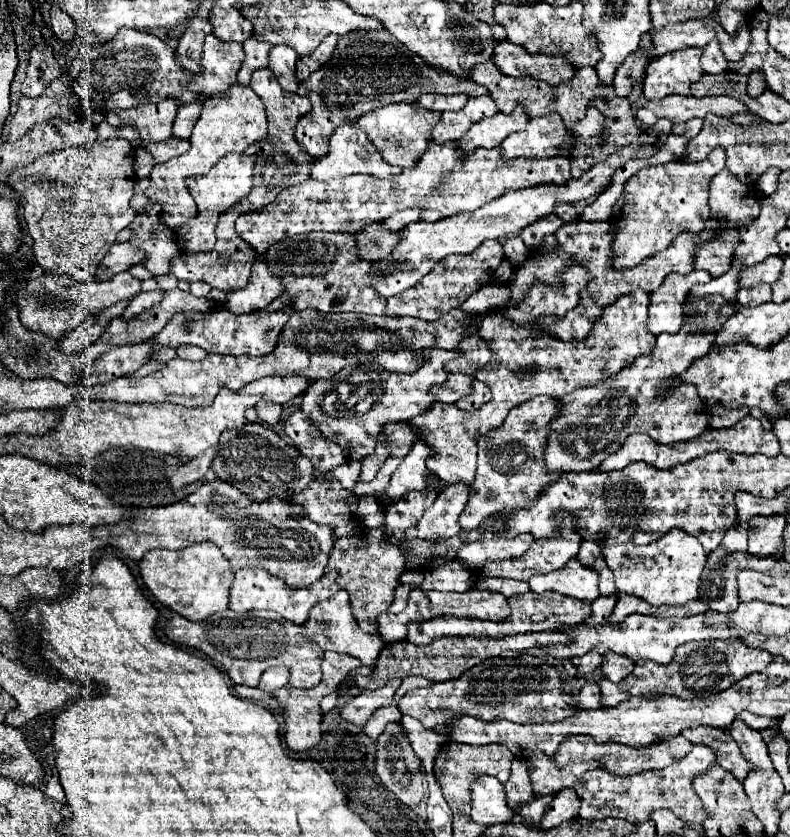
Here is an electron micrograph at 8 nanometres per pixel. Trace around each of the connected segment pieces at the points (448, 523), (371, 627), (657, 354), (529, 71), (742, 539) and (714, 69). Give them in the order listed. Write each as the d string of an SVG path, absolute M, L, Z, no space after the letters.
M451 483L447 489L443 489L435 503L423 513L421 521L407 531L407 539L421 537L421 539L449 539L461 531L459 527L459 515L465 509L469 497L469 485L467 483Z
M359 529L357 537L345 537L339 539L333 545L333 551L329 555L329 569L337 569L339 577L343 581L343 589L351 595L351 605L355 619L359 621L363 631L375 631L375 619L381 613L387 613L393 591L397 587L397 579L405 569L405 557L397 545L393 545L383 529Z
M709 297L703 301L687 299L683 311L701 315L699 333L681 327L679 333L661 333L649 355L639 355L633 363L625 365L617 375L607 377L595 387L579 387L569 395L559 397L559 417L553 417L549 423L549 435L545 445L545 465L553 471L595 471L601 461L615 453L623 441L633 433L647 433L653 441L659 443L677 443L683 439L693 439L705 431L705 405L699 401L695 387L683 385L681 389L669 389L665 395L661 383L671 375L681 375L697 357L703 357L709 351L709 345L715 339L715 309L721 305L719 297Z
M499 41L495 45L493 63L503 75L511 77L535 77L551 85L559 85L561 81L567 81L573 77L575 67L559 55L543 55L543 53L529 53L527 49L511 43L511 41Z
M737 521L723 537L723 547L727 551L735 551L735 549L745 549L747 545L747 523Z
M711 41L711 45L707 45L707 49L703 51L701 67L705 73L713 73L713 75L727 71L729 61L723 57L723 51L719 49L719 45L715 45L715 41Z

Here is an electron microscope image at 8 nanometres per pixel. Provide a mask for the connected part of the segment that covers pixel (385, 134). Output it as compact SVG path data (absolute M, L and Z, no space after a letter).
M391 103L371 113L363 113L355 121L355 125L367 133L369 141L377 147L383 161L397 167L413 167L419 155L427 149L427 141L431 139L431 127L439 123L439 119L441 113L423 109L417 103L397 103L397 105Z

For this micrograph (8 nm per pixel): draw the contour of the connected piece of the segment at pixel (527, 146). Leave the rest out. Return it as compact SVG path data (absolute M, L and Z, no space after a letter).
M557 113L529 119L529 127L519 133L511 133L501 143L501 157L505 161L517 157L555 157L569 155L569 133Z

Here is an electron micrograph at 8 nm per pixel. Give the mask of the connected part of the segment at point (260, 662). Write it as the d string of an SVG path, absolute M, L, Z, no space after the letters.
M225 609L207 617L205 621L189 621L181 615L175 615L167 621L165 633L175 643L203 651L237 685L257 687L261 673L273 665L285 665L289 669L291 687L309 689L321 681L323 651L313 641L303 641L303 637L299 637L303 629L279 617L275 611L233 613L231 609Z

